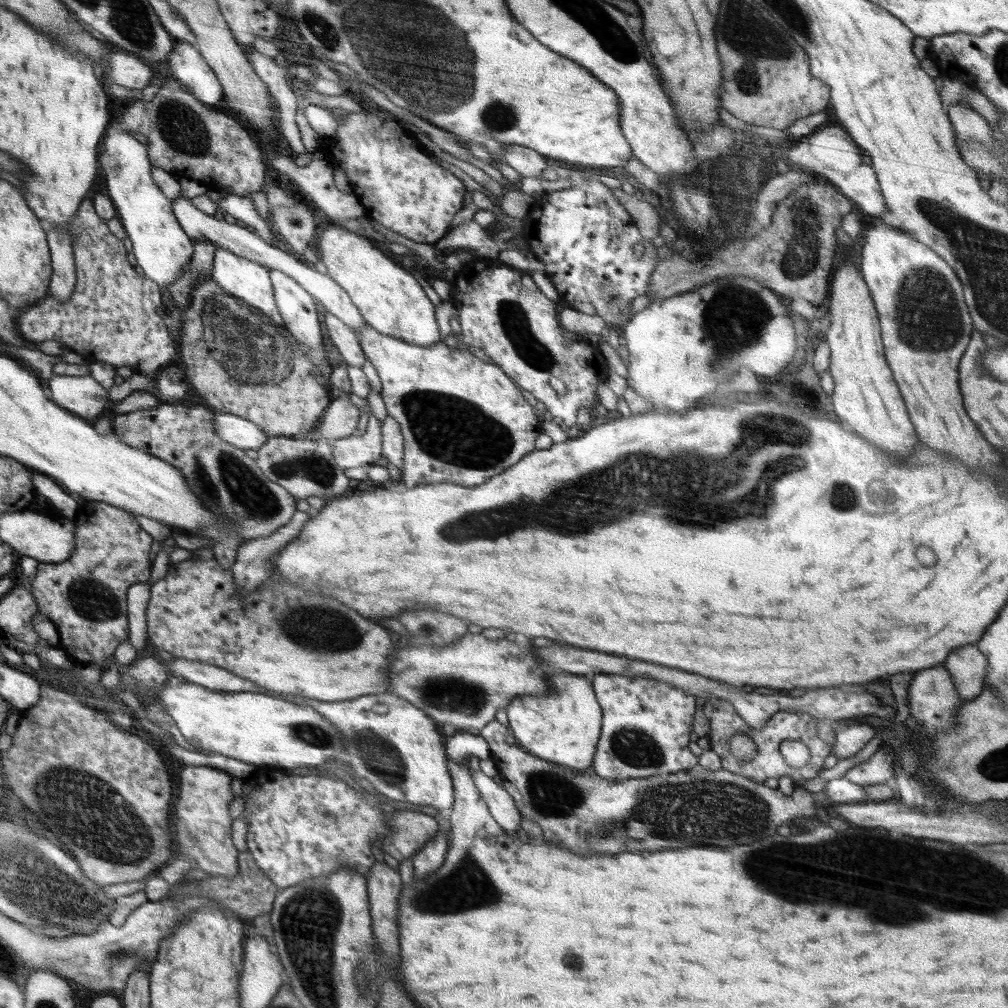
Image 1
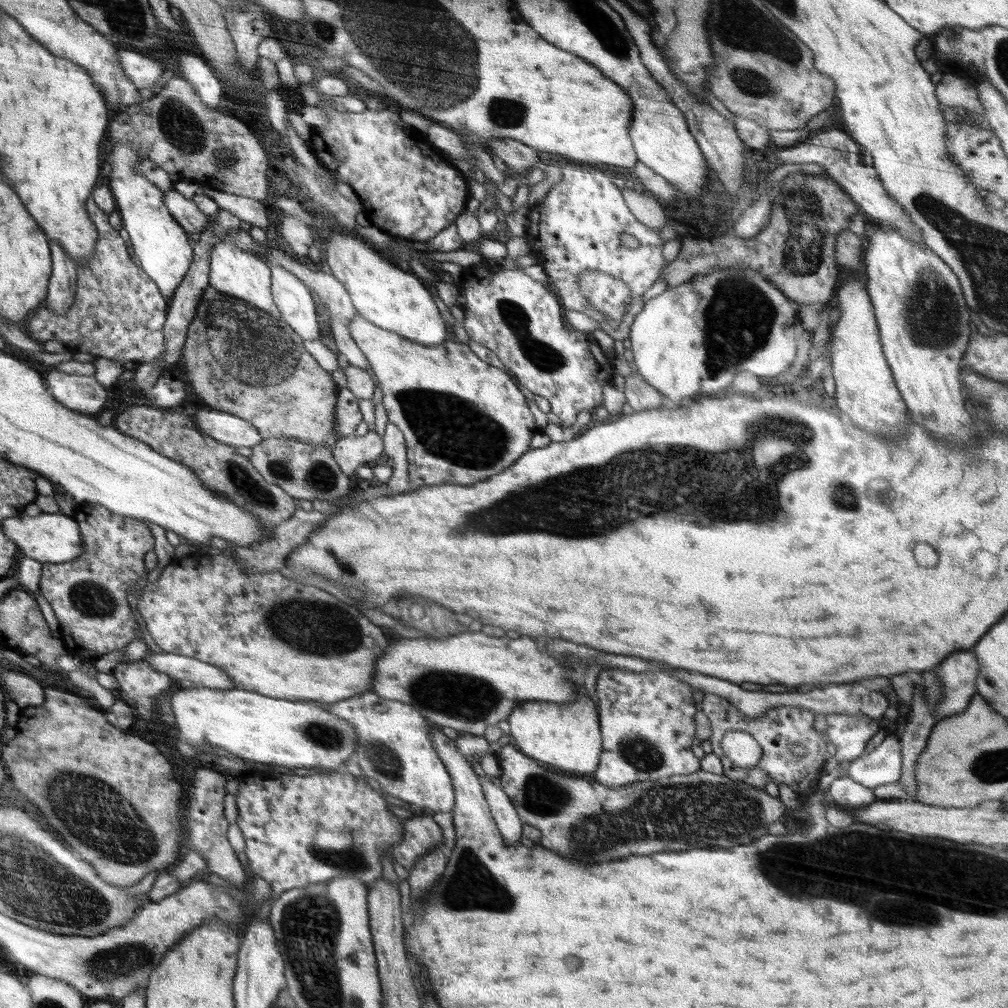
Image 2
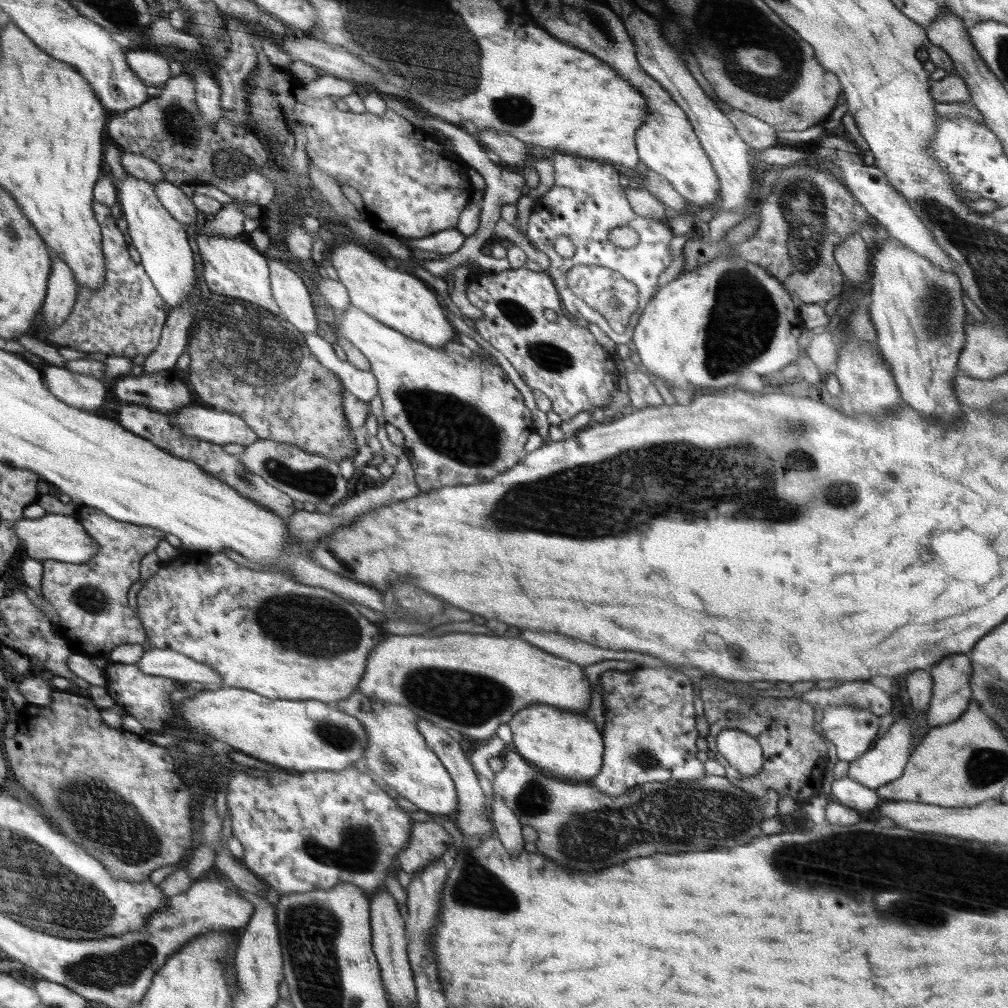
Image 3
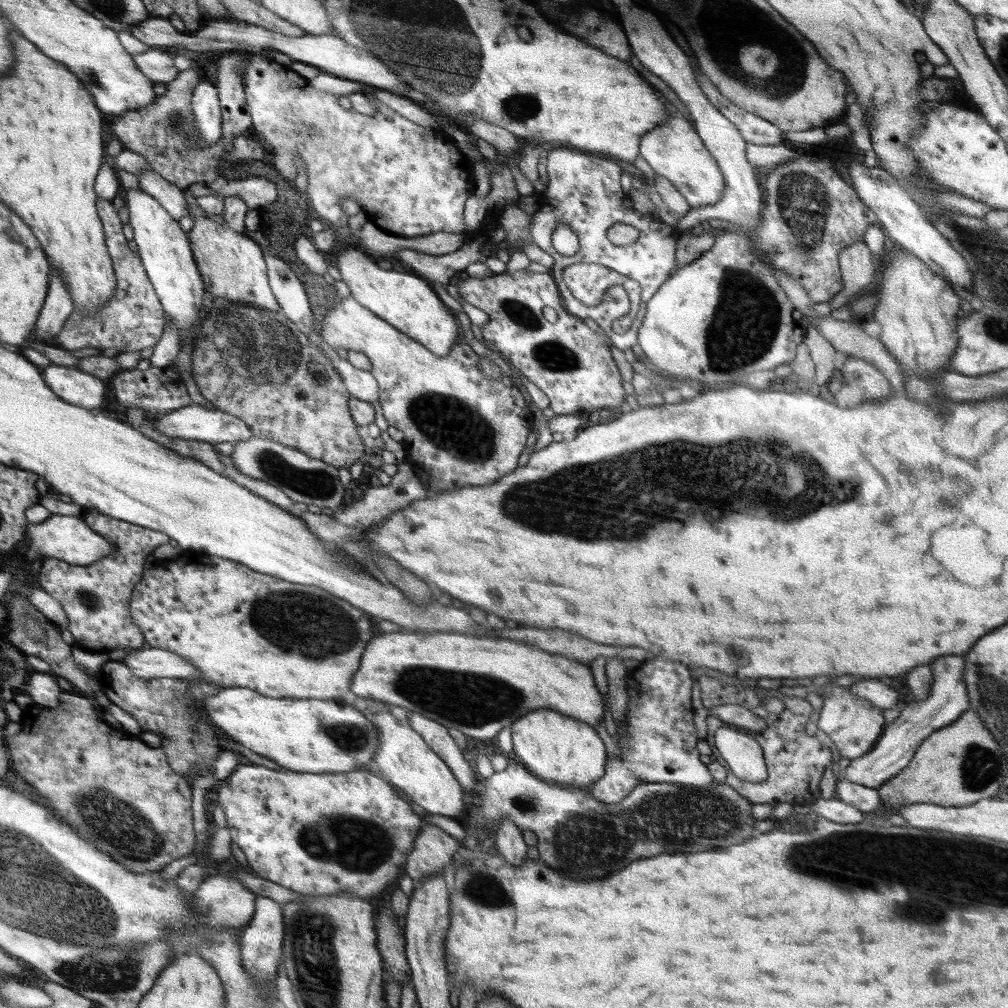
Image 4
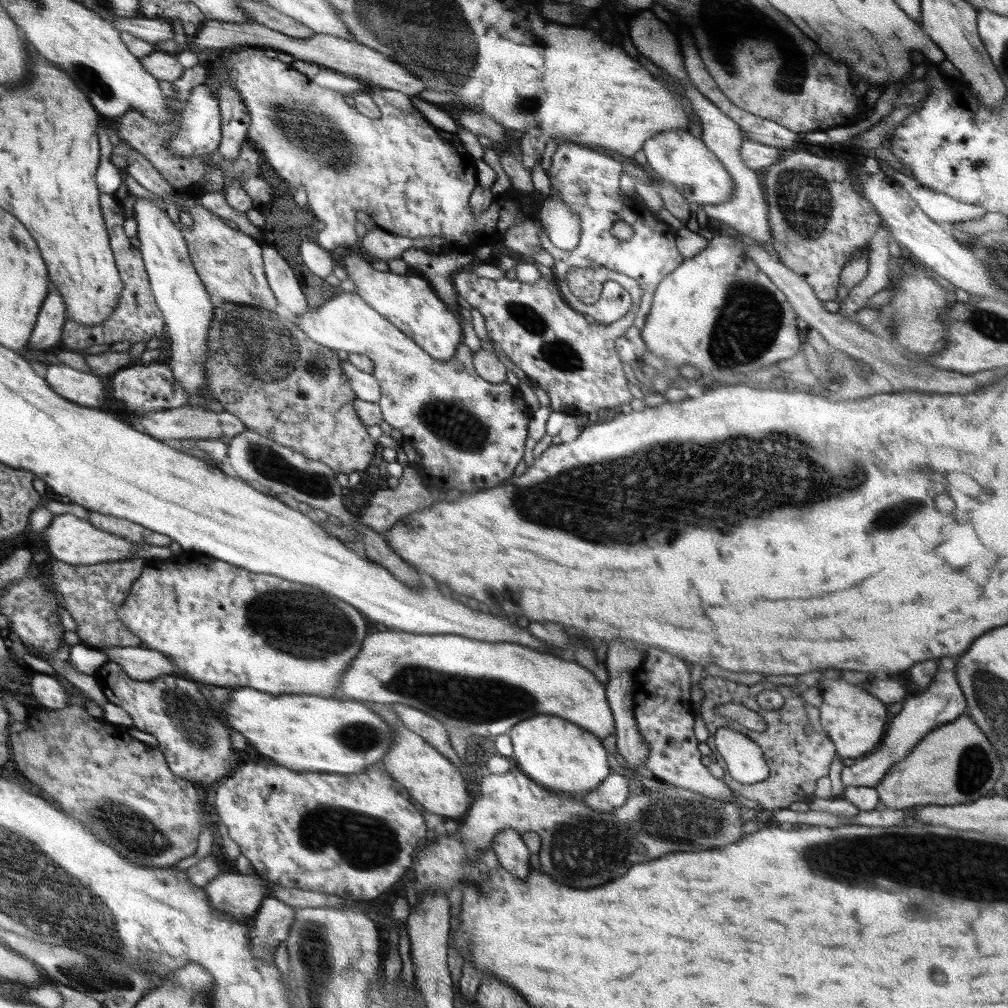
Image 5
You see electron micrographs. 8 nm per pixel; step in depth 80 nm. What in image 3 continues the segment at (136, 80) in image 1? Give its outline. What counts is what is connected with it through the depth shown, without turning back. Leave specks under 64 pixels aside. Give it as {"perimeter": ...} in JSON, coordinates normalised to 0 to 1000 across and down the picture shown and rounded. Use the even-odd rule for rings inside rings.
{"perimeter":[[[145,47],[128,50],[127,63],[147,85],[160,86],[170,76],[167,61],[163,55],[149,51]]]}

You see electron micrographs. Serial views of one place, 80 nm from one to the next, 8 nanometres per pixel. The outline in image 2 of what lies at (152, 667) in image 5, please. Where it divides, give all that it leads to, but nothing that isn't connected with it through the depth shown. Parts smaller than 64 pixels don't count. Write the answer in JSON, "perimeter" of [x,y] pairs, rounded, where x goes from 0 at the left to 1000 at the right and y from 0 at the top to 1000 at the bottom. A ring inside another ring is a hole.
{"perimeter":[[[153,648],[147,651],[149,661],[179,677],[194,677],[193,681],[208,684],[230,684],[232,677],[218,663],[179,649]]]}

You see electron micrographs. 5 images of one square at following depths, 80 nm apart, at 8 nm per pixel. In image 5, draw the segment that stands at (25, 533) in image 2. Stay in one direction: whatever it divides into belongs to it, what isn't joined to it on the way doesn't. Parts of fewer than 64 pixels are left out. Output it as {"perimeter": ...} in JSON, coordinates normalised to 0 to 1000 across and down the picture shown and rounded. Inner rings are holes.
{"perimeter":[[[71,510],[55,511],[47,527],[43,528],[43,538],[52,555],[58,555],[70,561],[92,561],[97,559],[119,558],[129,553],[143,553],[150,558],[156,556],[168,556],[171,547],[164,542],[151,540],[134,540],[130,535],[119,531],[109,530],[107,527],[99,526],[91,522],[85,516],[79,516]]]}

